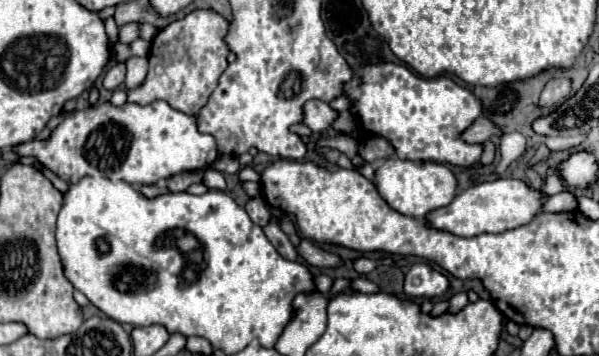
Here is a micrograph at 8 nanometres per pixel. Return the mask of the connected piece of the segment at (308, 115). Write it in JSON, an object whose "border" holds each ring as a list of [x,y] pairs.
{"border":[[[309,100],[303,104],[303,124],[307,124],[313,132],[323,132],[335,118],[335,110],[329,108],[323,100]]]}

